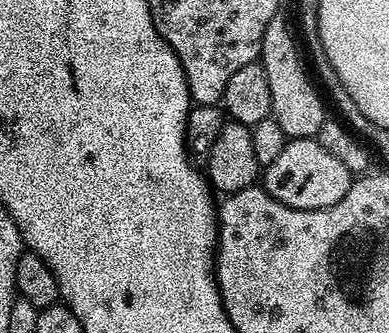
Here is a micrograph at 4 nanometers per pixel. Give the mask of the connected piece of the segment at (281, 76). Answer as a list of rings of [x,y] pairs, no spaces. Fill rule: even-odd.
[[[282,18],[271,20],[265,30],[261,63],[269,78],[271,115],[274,116],[277,126],[281,126],[281,130],[285,130],[287,137],[293,140],[318,137],[325,119],[323,100],[319,97],[320,89],[301,55],[300,45],[299,48],[295,45],[295,36],[287,29],[287,24]]]

